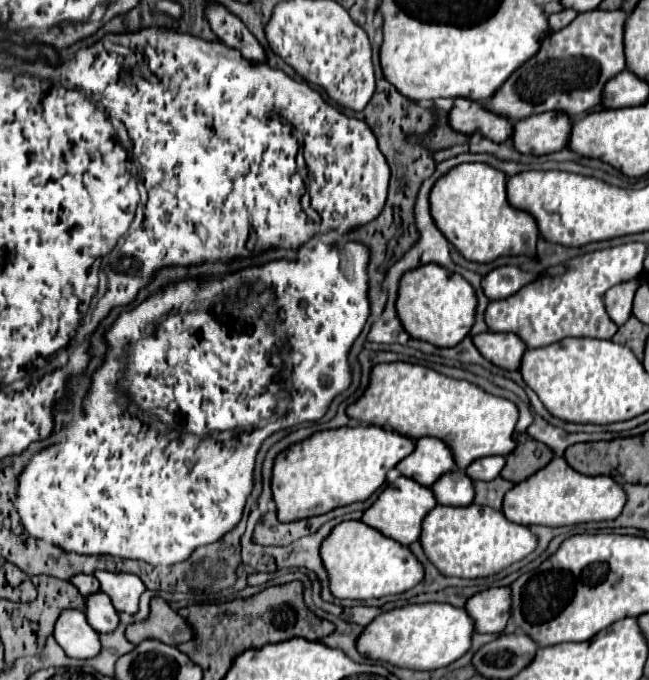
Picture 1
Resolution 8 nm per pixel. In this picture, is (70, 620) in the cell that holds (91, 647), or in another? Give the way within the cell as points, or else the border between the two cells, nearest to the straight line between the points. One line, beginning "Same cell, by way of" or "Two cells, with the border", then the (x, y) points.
Same cell, by way of (86, 631)

